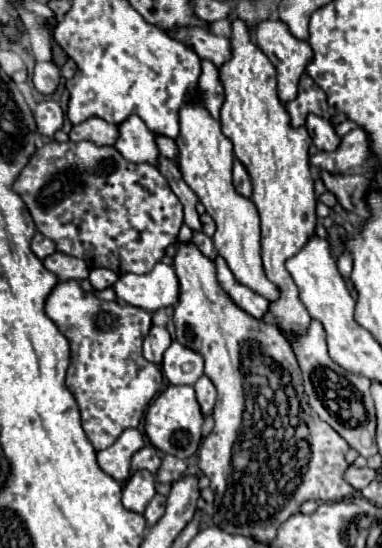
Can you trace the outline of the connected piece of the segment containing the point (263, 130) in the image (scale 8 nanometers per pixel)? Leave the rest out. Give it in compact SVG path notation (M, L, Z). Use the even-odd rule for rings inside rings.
M234 20L232 22L232 58L220 68L220 78L224 78L224 92L226 100L222 106L220 114L220 124L222 132L232 140L234 144L234 156L244 164L244 168L250 174L252 180L252 202L260 214L260 224L262 224L262 262L266 270L266 278L278 286L280 296L274 300L274 304L268 306L266 316L262 316L262 322L274 324L276 328L306 328L310 324L310 316L304 308L304 304L298 298L296 284L290 280L290 272L286 272L286 260L294 254L298 254L310 236L316 234L316 194L314 194L314 178L310 174L310 164L308 164L308 148L312 144L306 128L290 128L290 116L284 108L284 104L278 98L276 90L276 70L272 62L262 54L262 50L250 42L250 34L244 26L244 22Z

